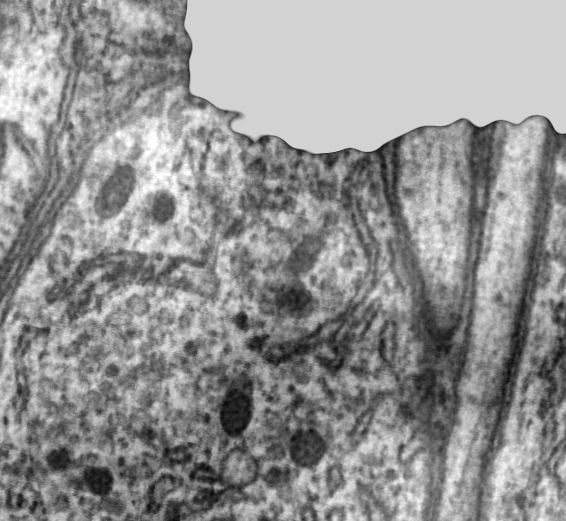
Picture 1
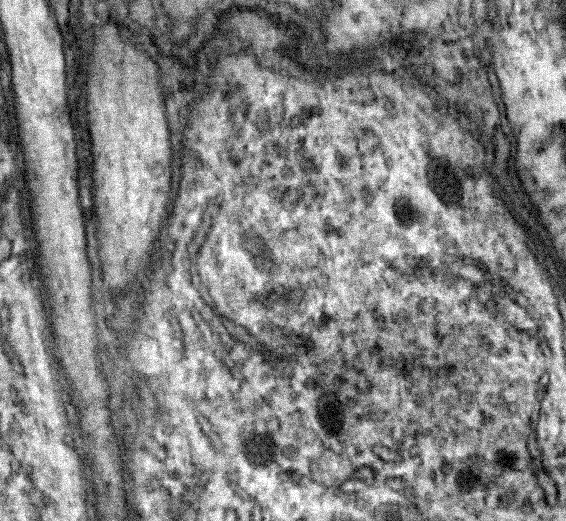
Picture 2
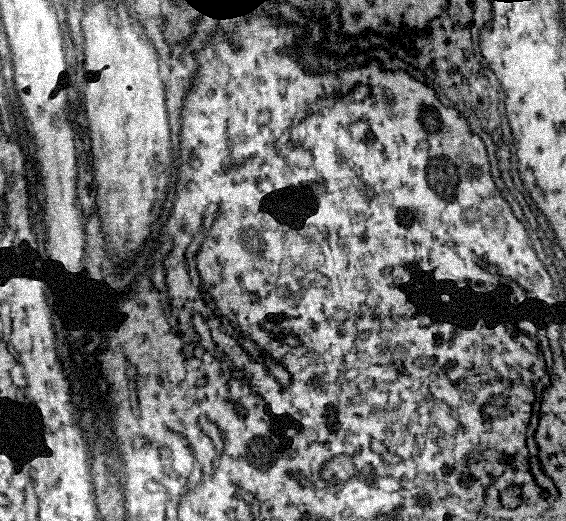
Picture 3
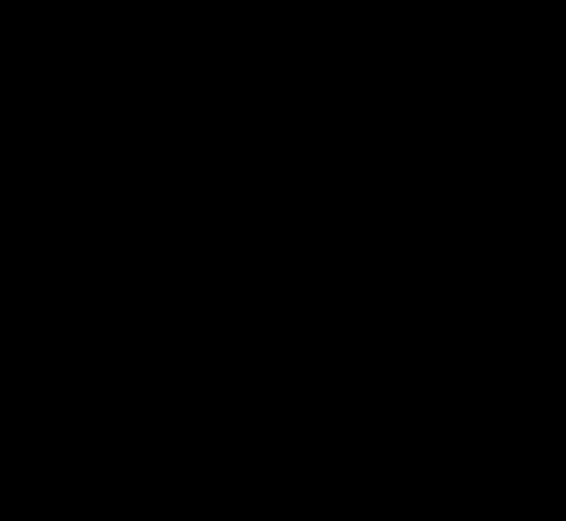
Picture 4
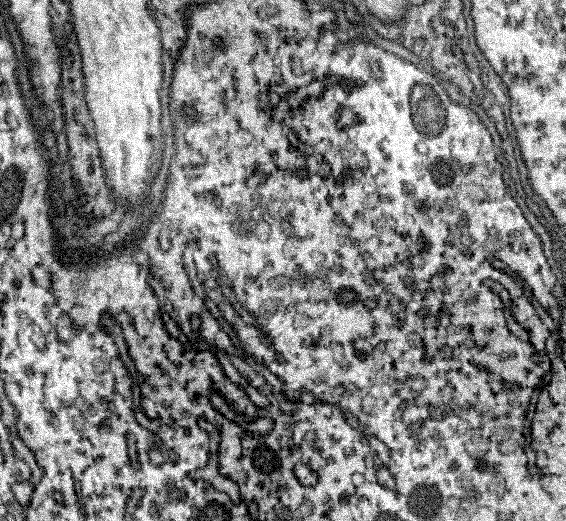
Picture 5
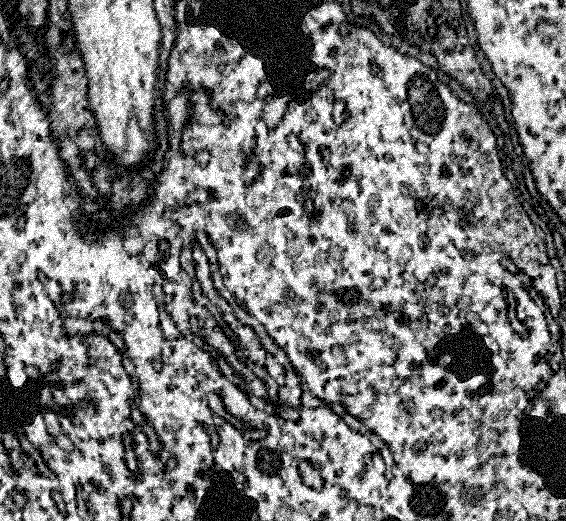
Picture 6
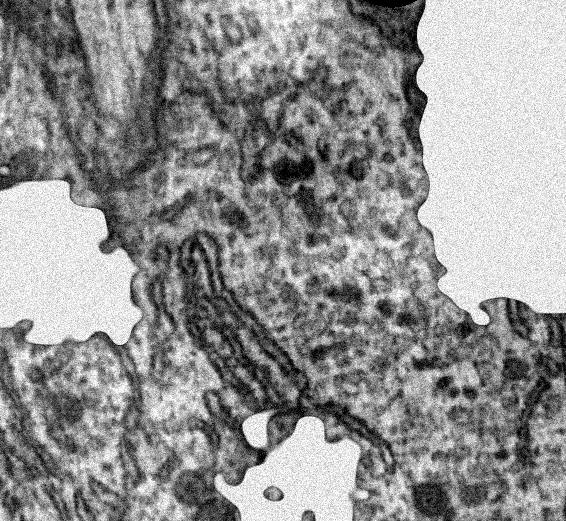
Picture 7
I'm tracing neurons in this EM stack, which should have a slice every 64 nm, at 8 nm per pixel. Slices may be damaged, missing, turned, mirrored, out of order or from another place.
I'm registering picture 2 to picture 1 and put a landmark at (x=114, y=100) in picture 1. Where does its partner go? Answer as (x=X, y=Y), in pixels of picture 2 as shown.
(x=451, y=100)

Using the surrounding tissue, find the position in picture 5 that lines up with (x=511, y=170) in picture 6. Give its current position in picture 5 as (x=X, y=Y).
(x=511, y=170)

